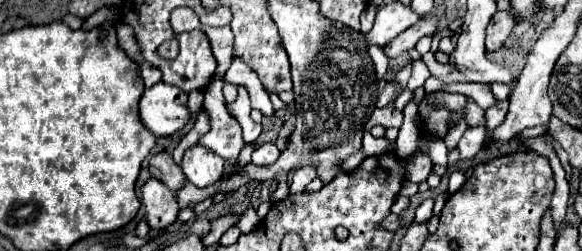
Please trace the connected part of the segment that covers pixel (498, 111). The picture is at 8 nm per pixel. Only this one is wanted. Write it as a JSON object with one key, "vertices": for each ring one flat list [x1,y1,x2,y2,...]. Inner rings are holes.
{"vertices":[[497,101,493,107,489,107,485,111,485,119,487,119,485,127,491,131,497,125,501,125,501,121,505,119,505,113,507,113,507,101]]}

